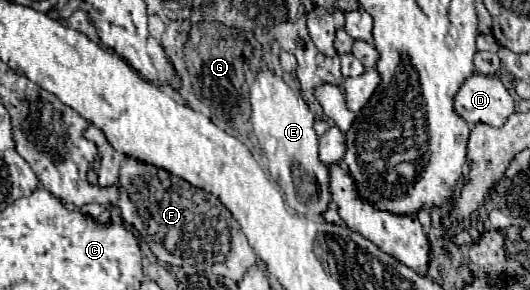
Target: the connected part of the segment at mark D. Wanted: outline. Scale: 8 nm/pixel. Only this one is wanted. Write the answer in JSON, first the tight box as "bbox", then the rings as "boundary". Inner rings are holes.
{"bbox":[454,76,514,128],"boundary":[[[470,76],[454,98],[454,110],[468,124],[484,122],[500,128],[514,112],[514,100],[496,76]]]}

